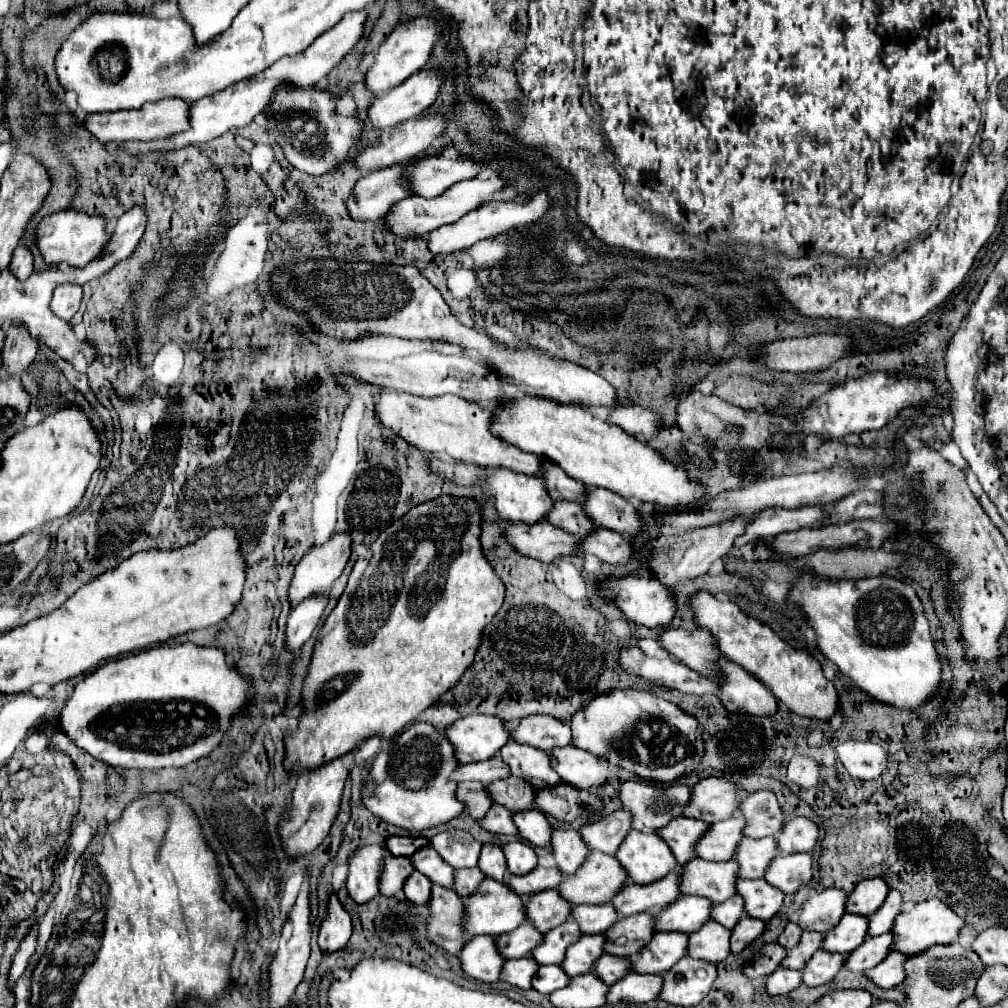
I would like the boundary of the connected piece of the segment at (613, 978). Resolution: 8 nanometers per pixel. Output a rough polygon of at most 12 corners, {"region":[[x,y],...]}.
{"region":[[604,954],[596,976],[612,986],[632,972],[632,960]]}

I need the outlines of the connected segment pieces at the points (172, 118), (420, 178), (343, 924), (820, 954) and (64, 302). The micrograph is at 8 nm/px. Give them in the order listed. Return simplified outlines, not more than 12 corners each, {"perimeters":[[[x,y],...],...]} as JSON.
{"perimeters":[[[182,98],[86,116],[100,142],[172,138],[188,130]],[[446,148],[412,166],[418,196],[436,198],[490,168],[482,158]],[[332,894],[318,934],[324,954],[342,950],[350,916]],[[818,950],[806,964],[804,984],[820,986],[844,968],[842,954]],[[60,284],[50,308],[62,320],[78,312],[82,286]]]}

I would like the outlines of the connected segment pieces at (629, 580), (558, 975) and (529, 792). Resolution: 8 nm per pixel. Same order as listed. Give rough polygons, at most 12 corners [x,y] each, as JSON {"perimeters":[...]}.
{"perimeters":[[[630,574],[600,594],[628,620],[672,624],[678,604],[654,576]],[[540,966],[532,986],[542,994],[568,986],[560,966]],[[520,778],[490,782],[496,804],[514,812],[532,810],[536,788]]]}

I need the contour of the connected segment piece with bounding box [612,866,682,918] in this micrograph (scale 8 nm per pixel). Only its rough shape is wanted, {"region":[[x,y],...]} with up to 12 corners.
{"region":[[680,866],[614,896],[618,914],[660,912],[680,898]]}

